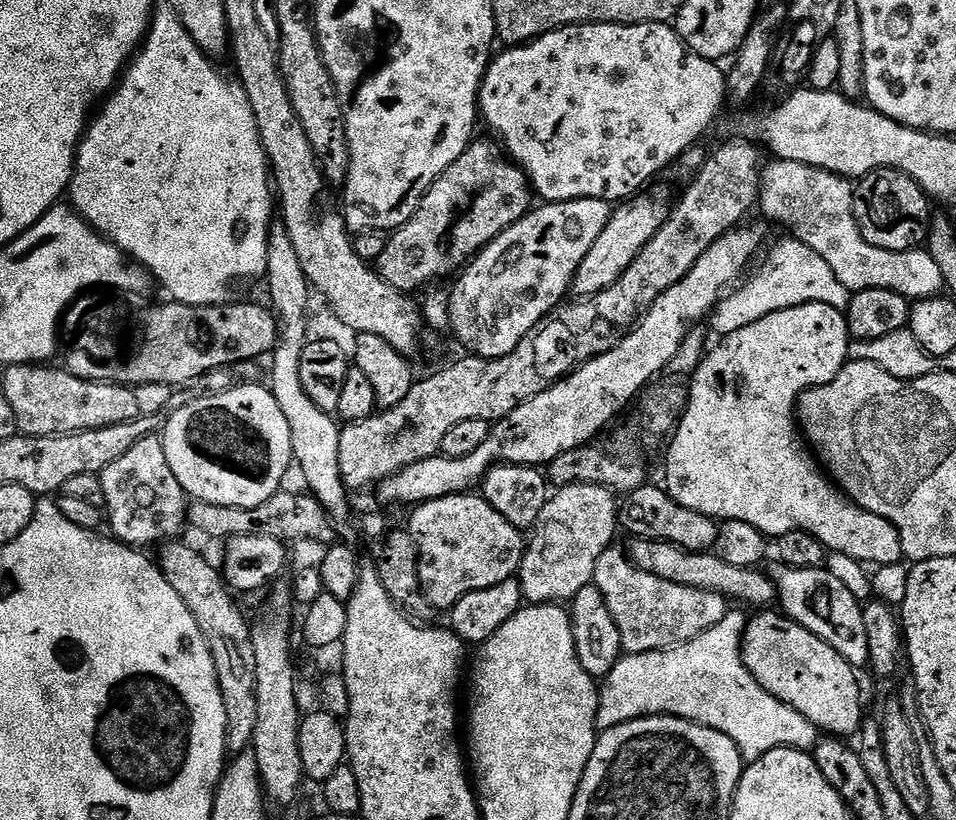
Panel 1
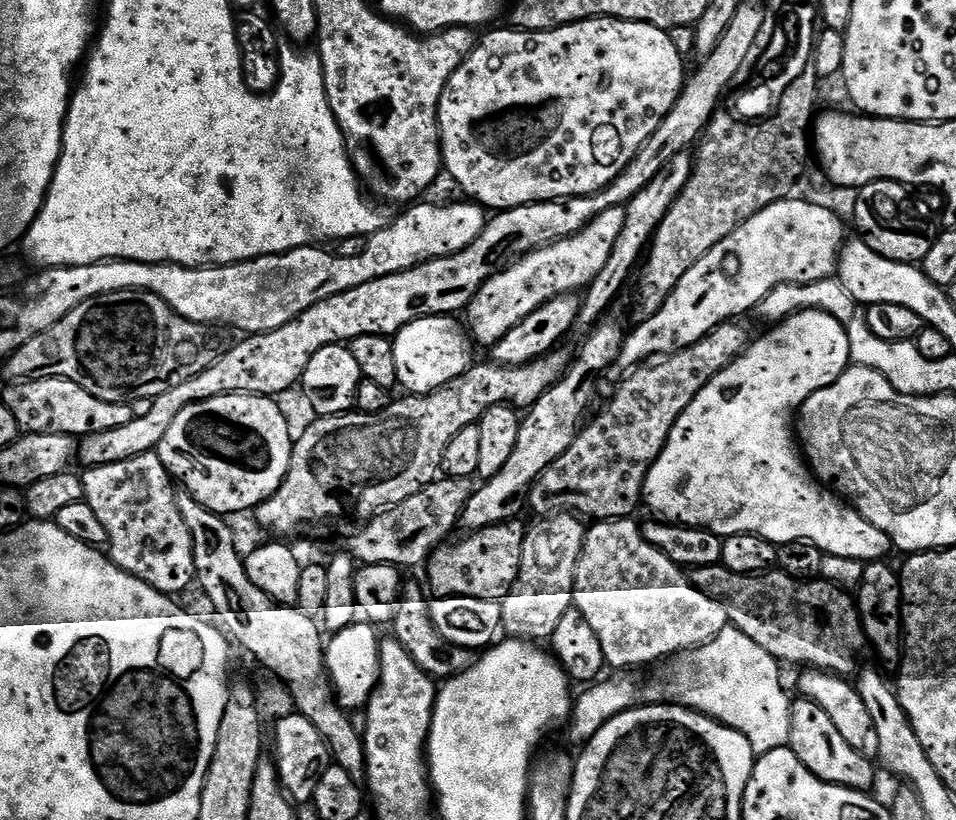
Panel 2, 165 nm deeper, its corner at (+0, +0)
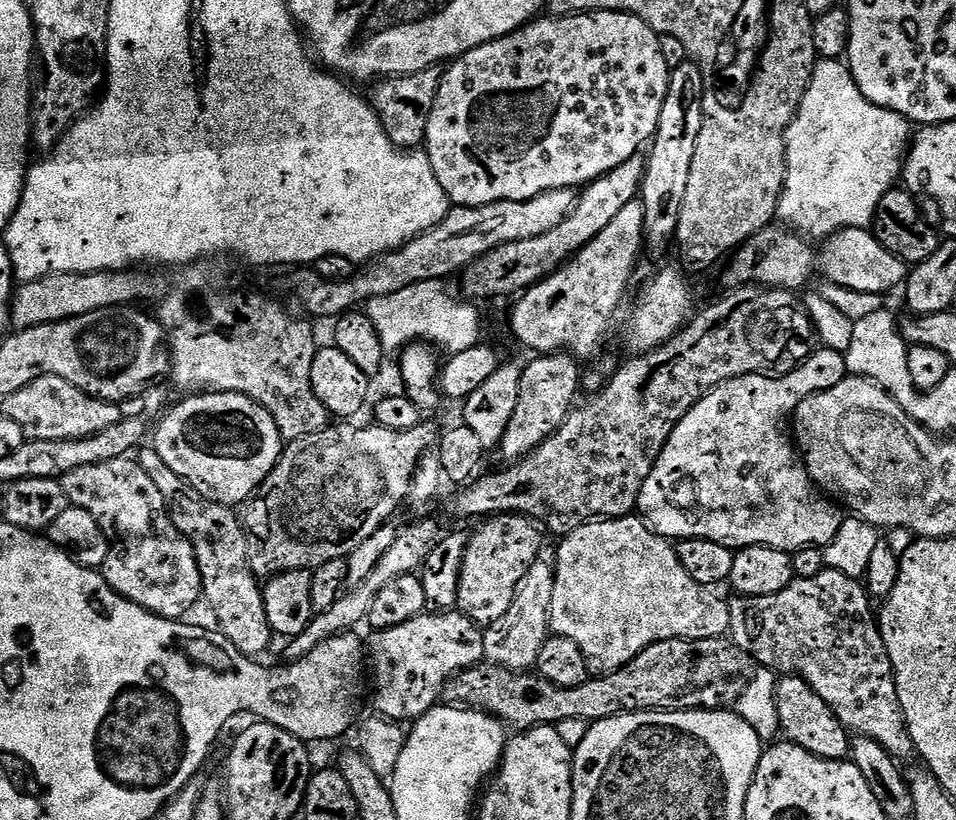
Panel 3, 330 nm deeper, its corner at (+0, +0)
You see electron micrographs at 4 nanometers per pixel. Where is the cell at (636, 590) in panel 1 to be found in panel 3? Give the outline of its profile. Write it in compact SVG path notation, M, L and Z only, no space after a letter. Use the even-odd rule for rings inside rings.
M639 515L597 518L563 537L556 552L554 598L550 602L550 629L555 635L578 642L589 669L603 674L629 664L646 646L663 640L705 640L728 636L729 601L719 600L713 589L704 588L678 562L673 541L648 529Z

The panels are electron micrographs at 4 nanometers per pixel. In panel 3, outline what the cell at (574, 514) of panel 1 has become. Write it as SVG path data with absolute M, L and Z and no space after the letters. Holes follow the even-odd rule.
M541 558L530 566L526 578L518 582L514 602L510 610L498 622L487 625L484 634L484 660L497 664L499 668L509 668L511 672L526 672L535 669L538 650L548 641L550 635L550 602L554 598L554 578L556 569L547 559Z

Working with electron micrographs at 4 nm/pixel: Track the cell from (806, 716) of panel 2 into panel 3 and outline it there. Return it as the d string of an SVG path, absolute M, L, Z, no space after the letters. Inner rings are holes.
M781 675L776 682L778 722L785 741L797 744L810 754L827 760L847 760L850 756L850 733L844 724L818 698L818 694L800 676Z

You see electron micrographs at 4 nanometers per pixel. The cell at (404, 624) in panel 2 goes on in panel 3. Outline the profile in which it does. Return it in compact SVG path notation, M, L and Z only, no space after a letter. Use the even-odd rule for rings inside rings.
M706 638L705 640L663 640L646 646L626 666L606 672L582 682L582 686L554 686L535 671L511 672L497 664L481 662L473 668L462 670L448 679L442 696L449 705L475 708L501 720L509 729L528 732L532 728L555 726L566 718L582 718L589 722L621 716L623 712L686 712L689 710L728 710L742 698L746 686L754 675L754 661L730 638Z

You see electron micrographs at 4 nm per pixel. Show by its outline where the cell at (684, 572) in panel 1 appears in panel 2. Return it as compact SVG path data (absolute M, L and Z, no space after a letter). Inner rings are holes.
M720 564L691 569L690 579L699 592L714 598L724 607L731 627L742 630L746 638L754 638L754 642L758 642L758 646L762 646L762 650L766 650L766 654L770 654L776 660L785 665L804 664L800 666L808 670L830 672L833 676L852 678L857 675L856 659L859 658L860 651L866 648L866 641L864 628L860 625L860 611L856 609L853 597L845 589L823 578L795 580L779 570L759 576L743 576L734 574Z

